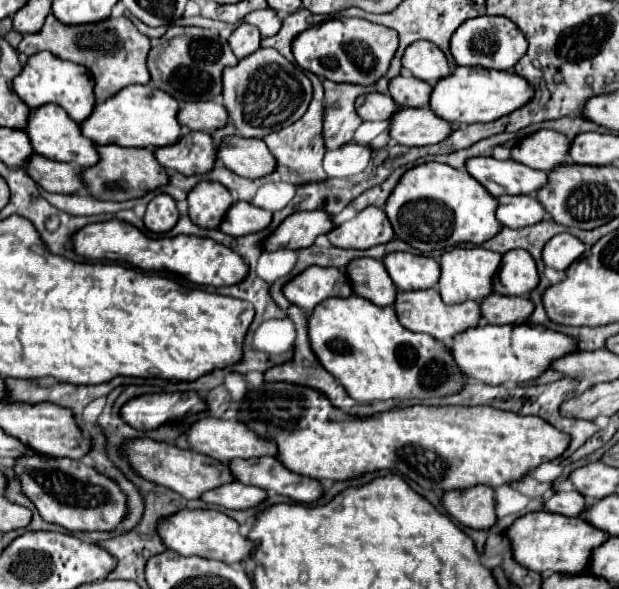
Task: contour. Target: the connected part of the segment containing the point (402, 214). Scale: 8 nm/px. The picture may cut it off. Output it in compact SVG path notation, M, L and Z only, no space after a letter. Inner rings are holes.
M424 163L402 175L400 183L386 201L384 211L398 239L406 241L420 253L430 253L430 251L448 251L462 243L482 245L484 241L494 237L502 229L502 223L496 219L496 207L498 201L468 171L458 171L442 163Z

